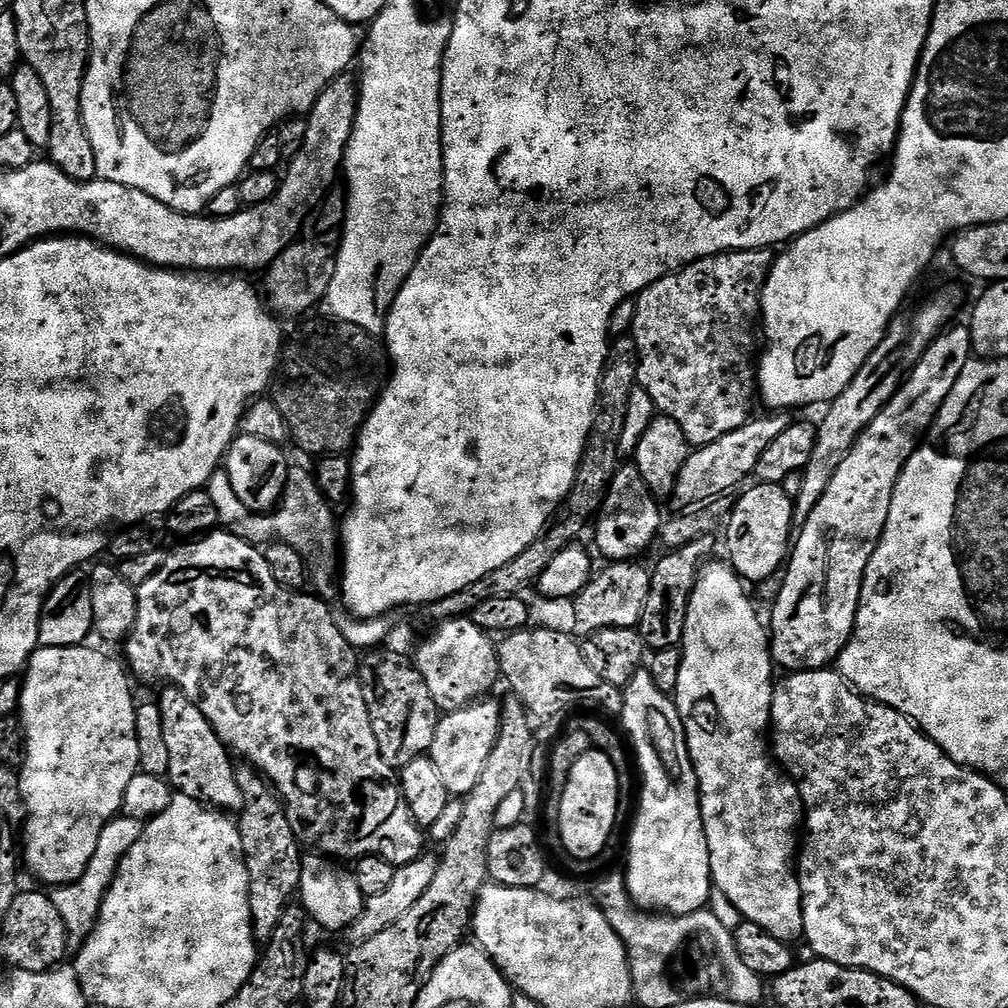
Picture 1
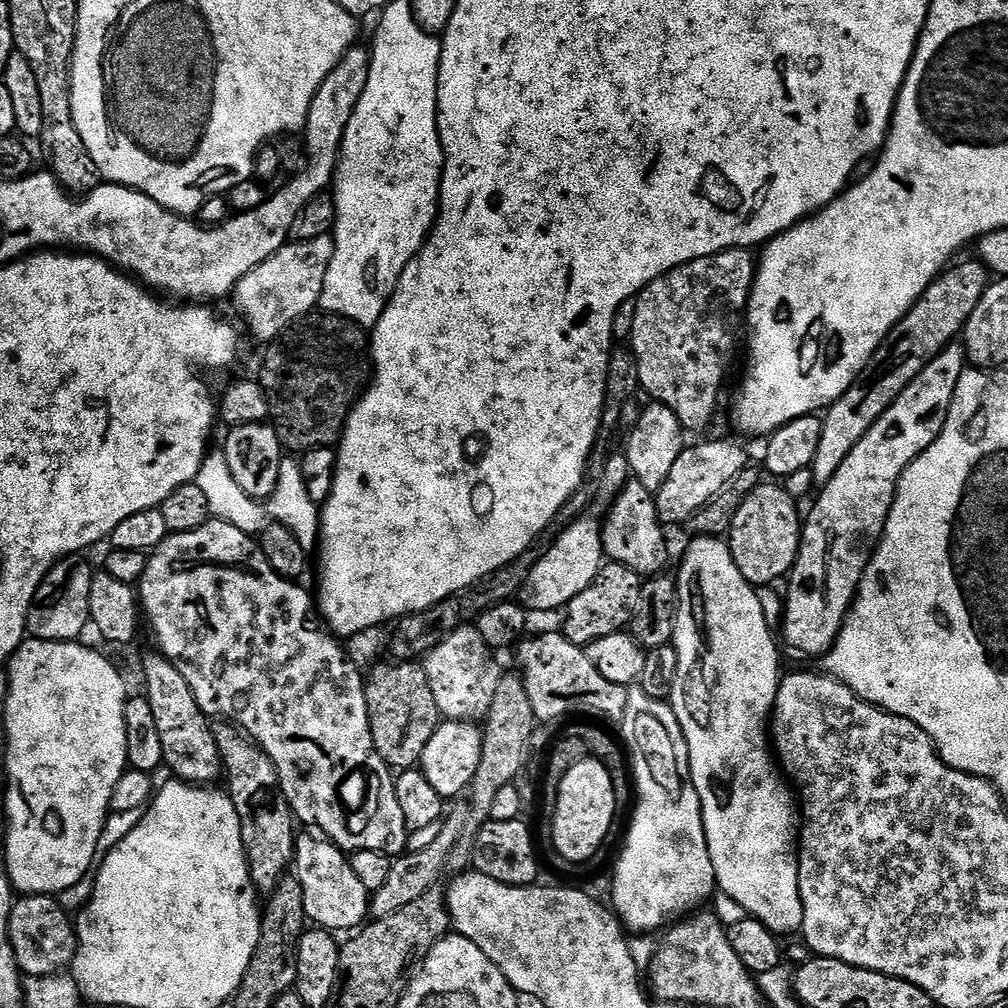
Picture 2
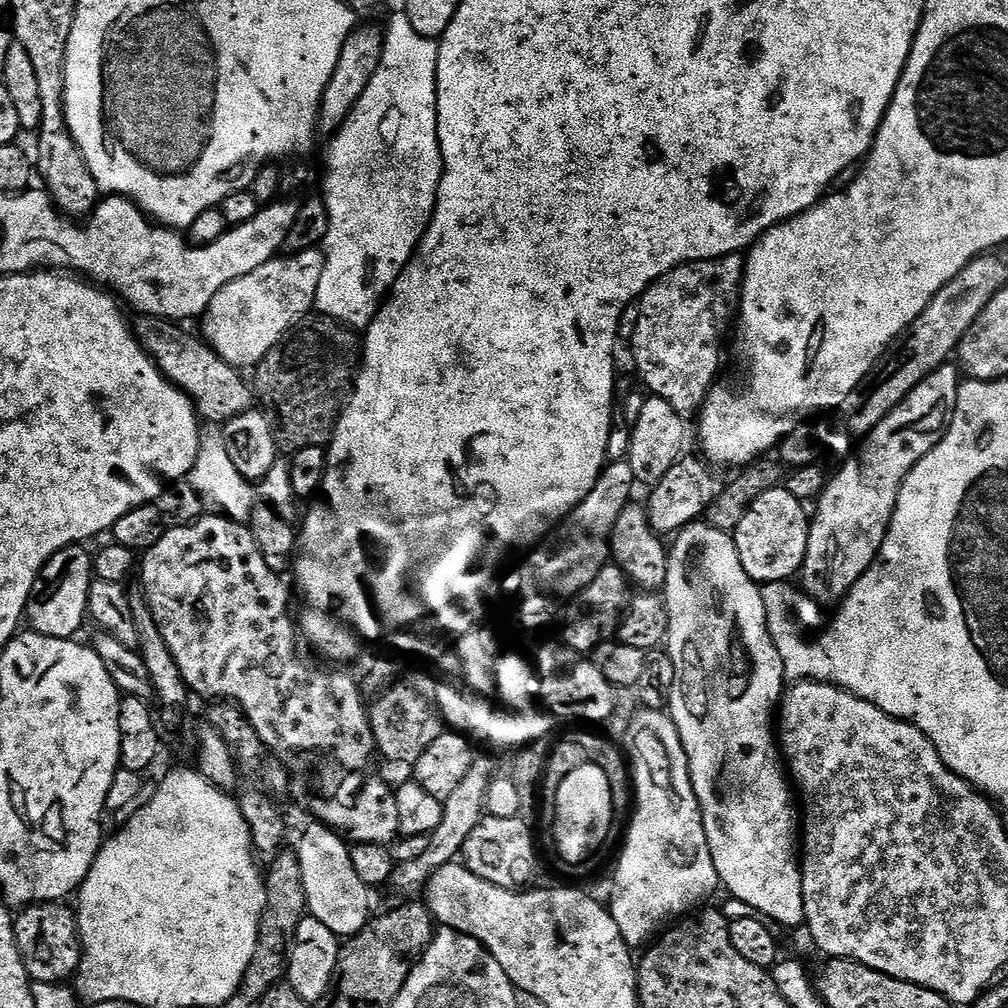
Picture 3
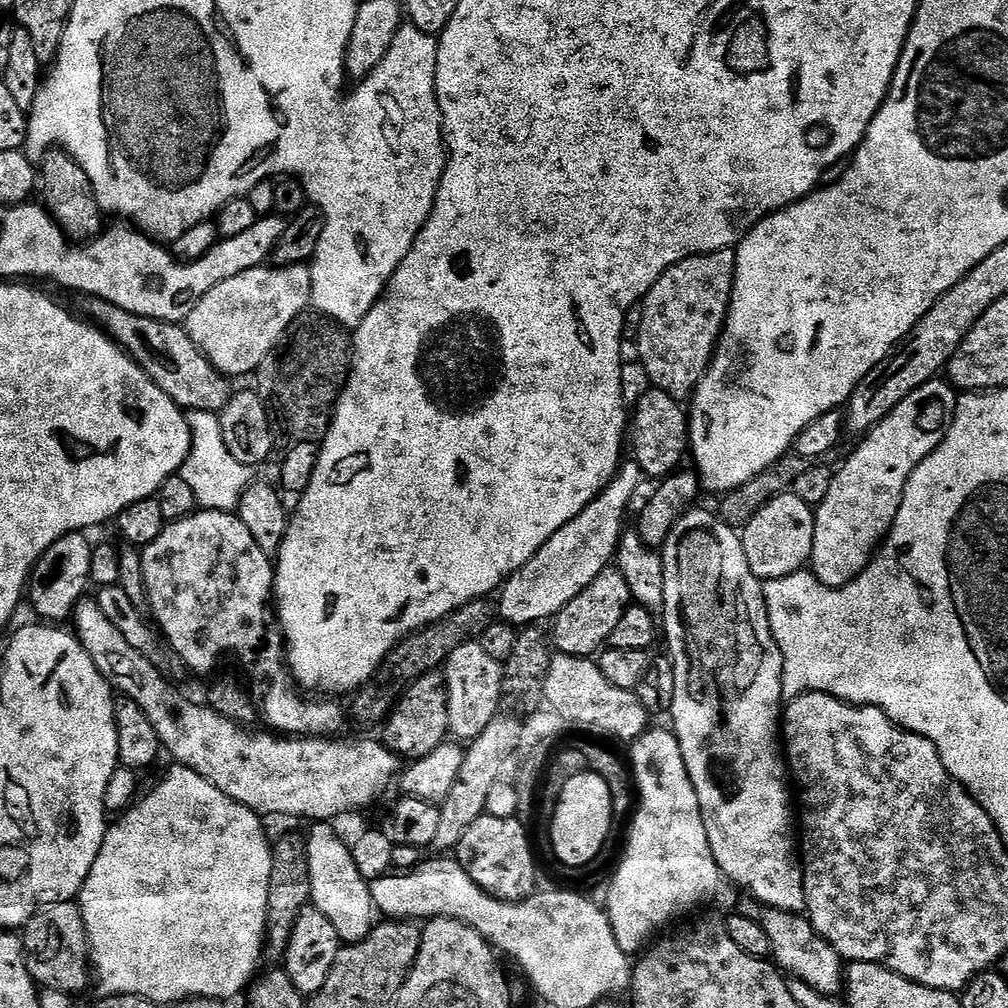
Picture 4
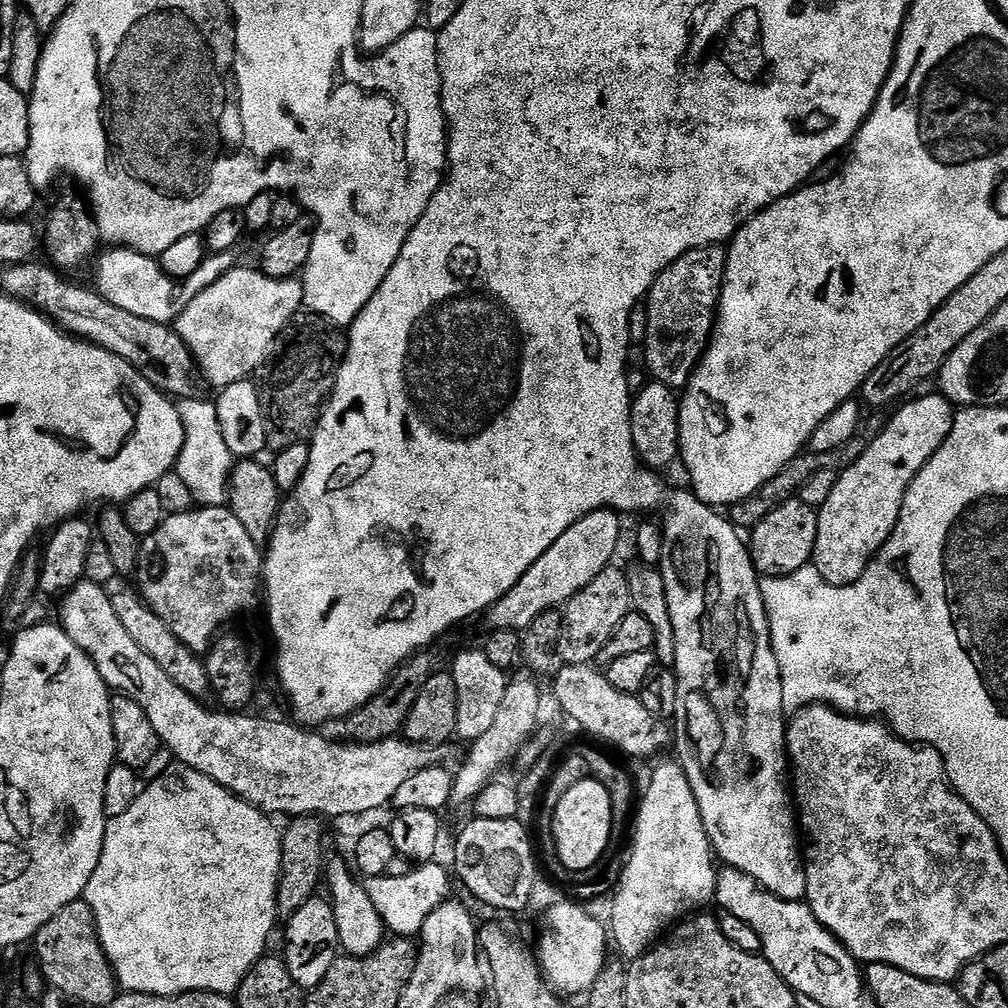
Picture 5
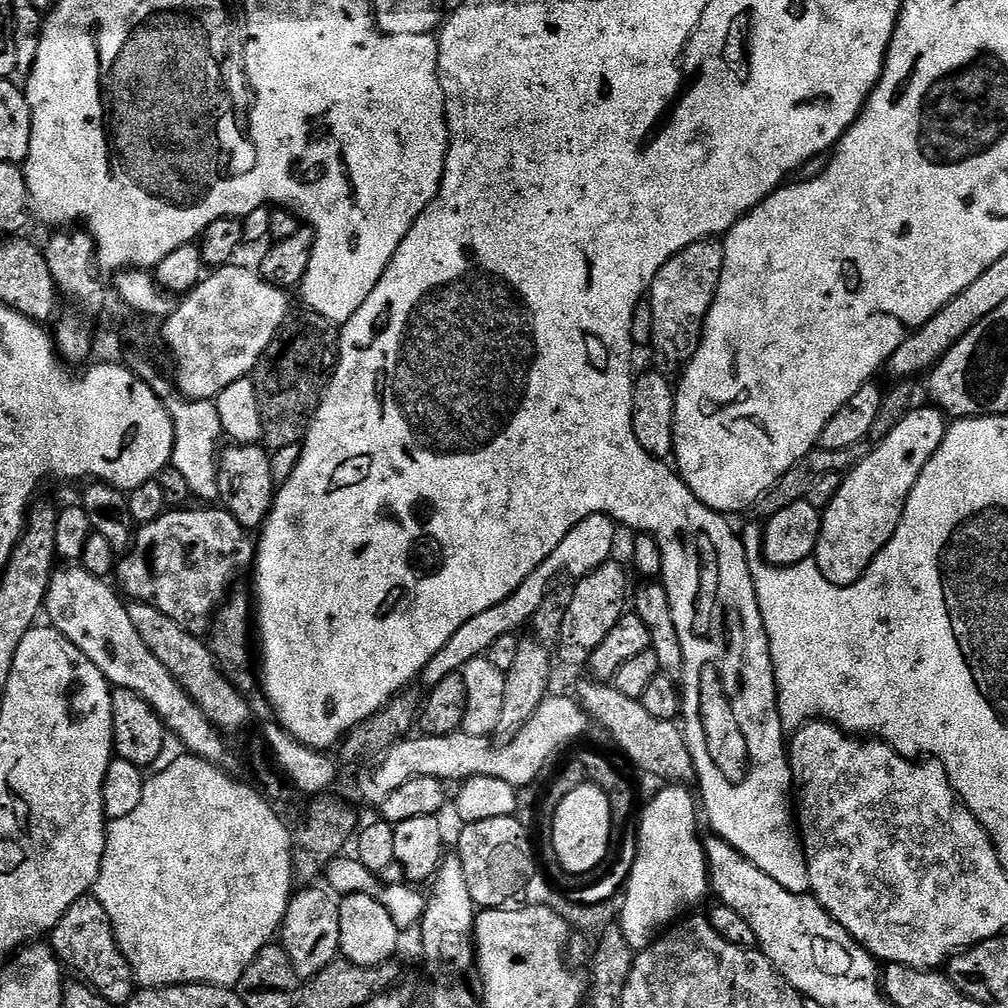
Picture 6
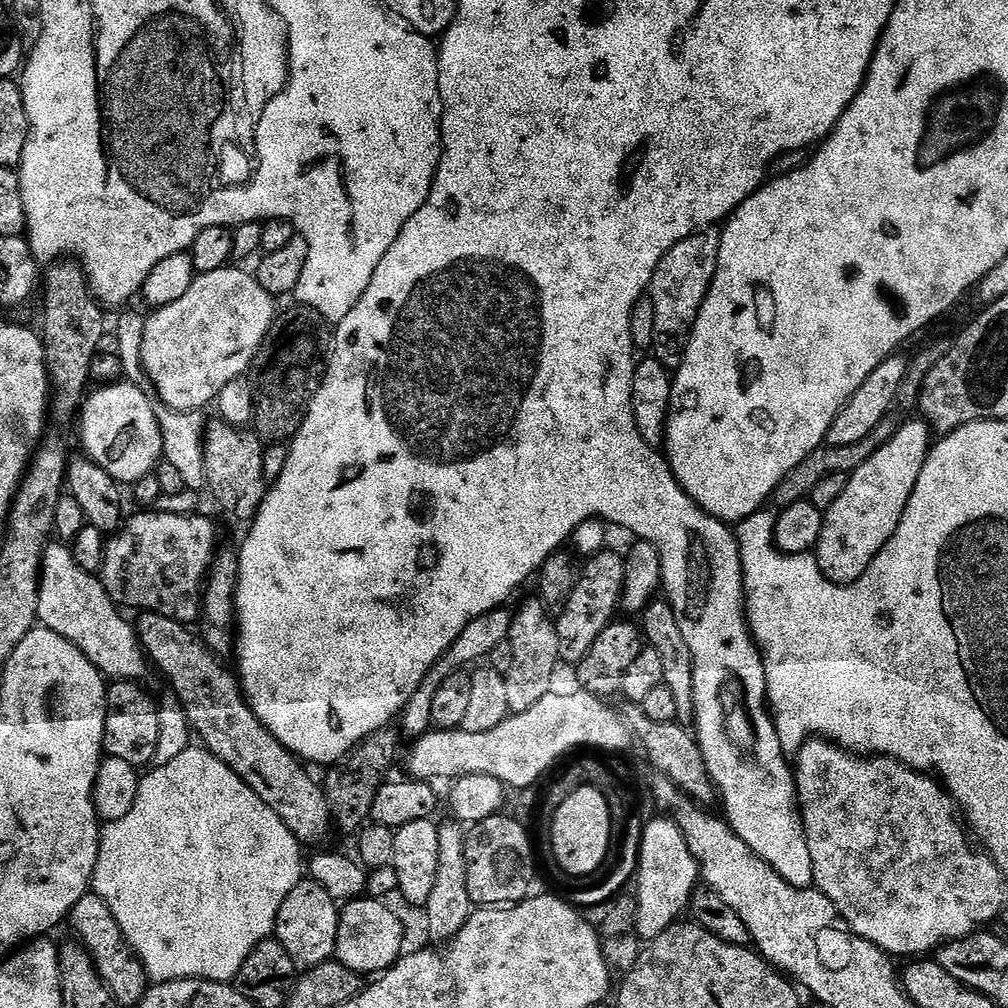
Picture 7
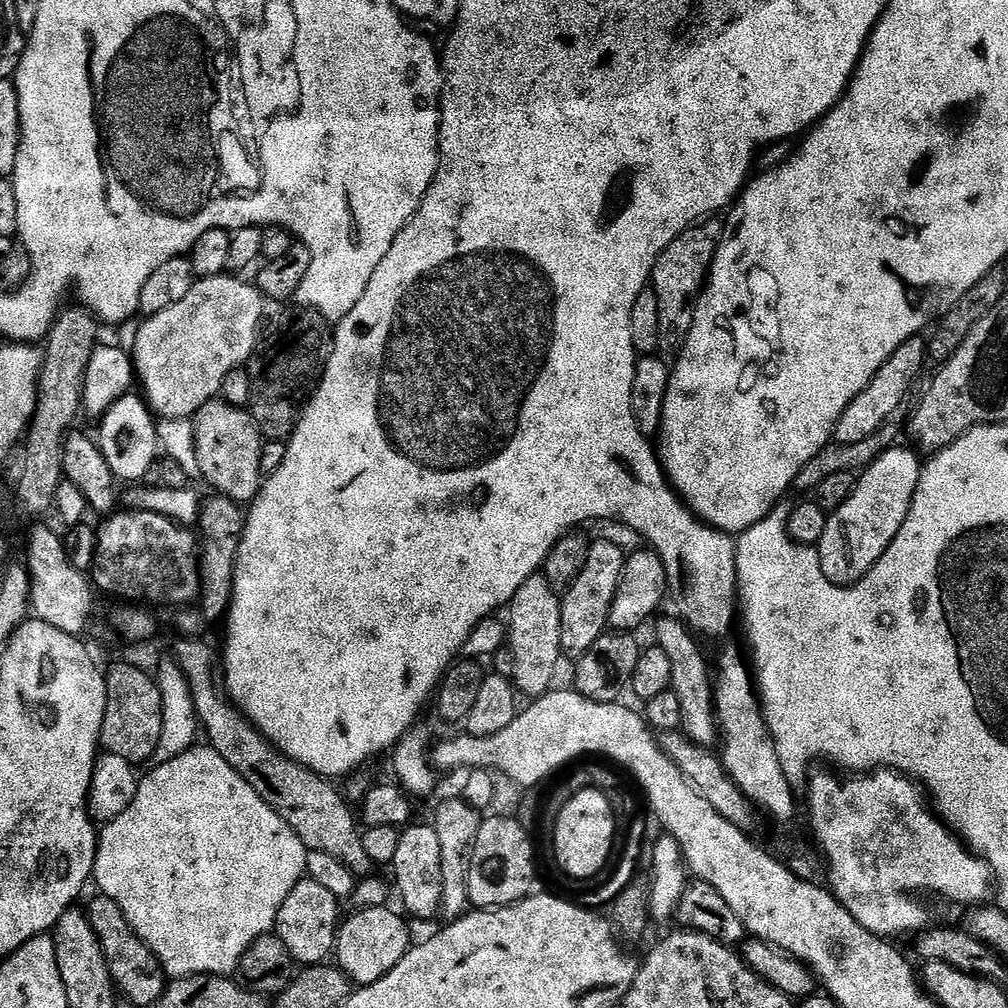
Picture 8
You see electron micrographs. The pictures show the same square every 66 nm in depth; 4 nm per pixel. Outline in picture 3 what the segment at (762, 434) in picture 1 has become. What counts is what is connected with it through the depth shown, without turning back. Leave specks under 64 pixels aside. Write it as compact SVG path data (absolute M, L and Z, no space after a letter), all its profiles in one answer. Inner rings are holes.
M681 456L678 462L674 462L674 466L670 466L670 471L663 476L662 482L651 485L649 492L652 493L649 494L648 500L646 499L646 507L650 526L661 538L671 537L681 532L688 524L697 523L711 509L714 498L722 494L725 477L720 477L716 473L719 471L707 460L696 456Z

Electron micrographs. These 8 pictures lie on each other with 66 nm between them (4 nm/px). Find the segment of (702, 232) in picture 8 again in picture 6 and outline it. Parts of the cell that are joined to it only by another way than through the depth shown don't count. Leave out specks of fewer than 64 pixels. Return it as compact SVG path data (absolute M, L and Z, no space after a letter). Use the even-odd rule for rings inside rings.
M719 239L699 240L674 254L658 270L650 289L652 306L652 338L650 348L656 351L659 371L679 373L689 364L700 345L700 335L710 306L716 297L718 282L722 278L724 245Z

